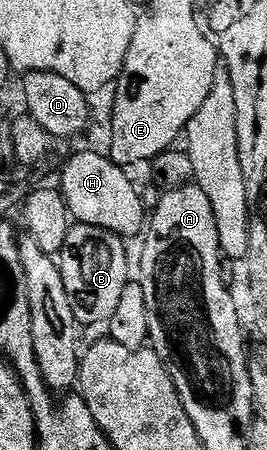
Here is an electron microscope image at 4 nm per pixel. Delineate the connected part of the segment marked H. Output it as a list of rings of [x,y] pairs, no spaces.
[[[79,152],[63,168],[61,191],[67,199],[67,208],[78,223],[92,224],[113,232],[117,236],[130,238],[145,228],[143,200],[135,184],[126,176],[124,169],[99,152]]]

